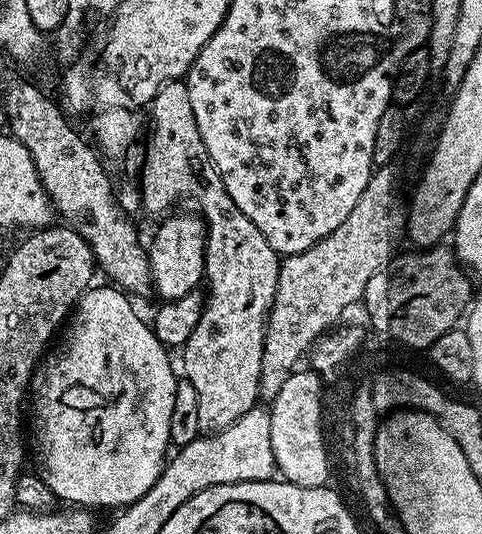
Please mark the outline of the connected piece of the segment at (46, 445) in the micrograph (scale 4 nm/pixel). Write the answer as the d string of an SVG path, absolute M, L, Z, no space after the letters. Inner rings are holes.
M96 284L88 288L87 292L80 297L78 305L75 306L62 330L63 342L60 343L59 350L55 354L52 352L46 358L41 371L36 372L31 383L29 397L30 412L31 409L35 412L35 461L39 464L37 466L39 478L47 484L49 491L55 494L60 502L63 501L71 507L86 507L91 511L96 511L95 509L118 511L133 504L137 499L141 499L141 495L145 495L145 491L149 491L149 487L157 483L157 479L163 473L165 458L168 456L167 449L169 450L171 445L169 418L173 415L173 395L177 380L176 366L175 369L171 366L171 357L167 354L170 353L168 346L162 345L157 339L154 328L148 322L146 325L135 314L135 309L131 306L132 298L114 284L106 284L99 286Z

